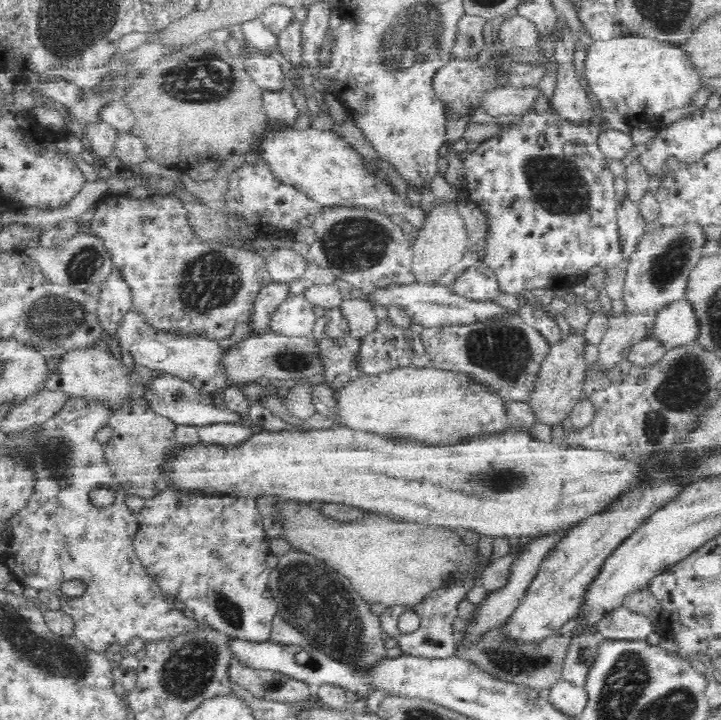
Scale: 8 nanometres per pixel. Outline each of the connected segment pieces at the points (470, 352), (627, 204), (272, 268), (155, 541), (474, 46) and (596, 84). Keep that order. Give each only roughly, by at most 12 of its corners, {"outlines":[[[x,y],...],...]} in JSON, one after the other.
{"outlines":[[[519,311],[424,327],[432,367],[528,405],[548,340]],[[628,197],[617,210],[627,260],[649,225]],[[290,246],[265,253],[273,282],[302,278],[310,262]],[[168,487],[134,549],[193,620],[270,641],[255,498]],[[466,13],[458,22],[455,60],[474,61],[485,49],[488,19]],[[594,41],[586,77],[606,112],[659,123],[703,77],[684,44]]]}

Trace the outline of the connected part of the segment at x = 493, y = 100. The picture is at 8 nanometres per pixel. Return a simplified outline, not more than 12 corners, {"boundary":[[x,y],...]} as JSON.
{"boundary":[[538,86],[501,87],[482,108],[494,118],[523,116],[544,98]]}

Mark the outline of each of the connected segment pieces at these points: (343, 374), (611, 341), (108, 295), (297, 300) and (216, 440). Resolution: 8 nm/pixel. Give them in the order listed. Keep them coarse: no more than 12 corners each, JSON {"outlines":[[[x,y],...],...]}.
{"outlines":[[[362,340],[319,342],[325,384],[336,390],[362,378],[358,357]],[[657,311],[612,314],[598,365],[613,367],[626,348],[655,334]],[[115,266],[102,283],[97,313],[107,350],[120,360],[114,332],[131,311],[130,285]],[[289,295],[276,308],[271,331],[313,337],[313,304]],[[249,424],[198,427],[203,445],[238,446],[252,438]]]}

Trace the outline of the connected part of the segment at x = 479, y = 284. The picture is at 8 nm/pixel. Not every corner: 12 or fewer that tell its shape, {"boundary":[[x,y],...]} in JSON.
{"boundary":[[484,260],[468,267],[449,287],[454,294],[493,301],[500,292]]}

